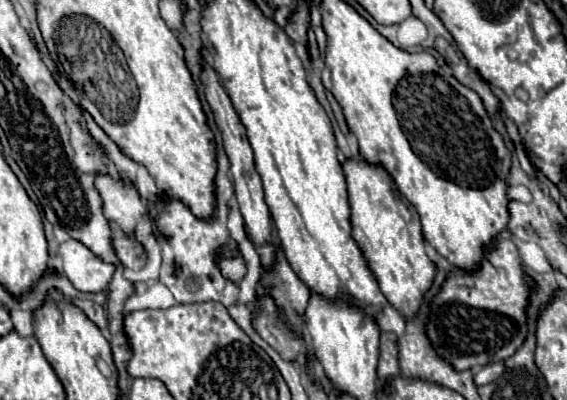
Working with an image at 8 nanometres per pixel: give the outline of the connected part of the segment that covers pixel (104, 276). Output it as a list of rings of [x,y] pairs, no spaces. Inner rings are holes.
[[[69,239],[59,245],[59,257],[63,259],[63,271],[75,289],[83,293],[99,293],[109,289],[109,281],[115,273],[115,265],[101,261],[83,243]]]

